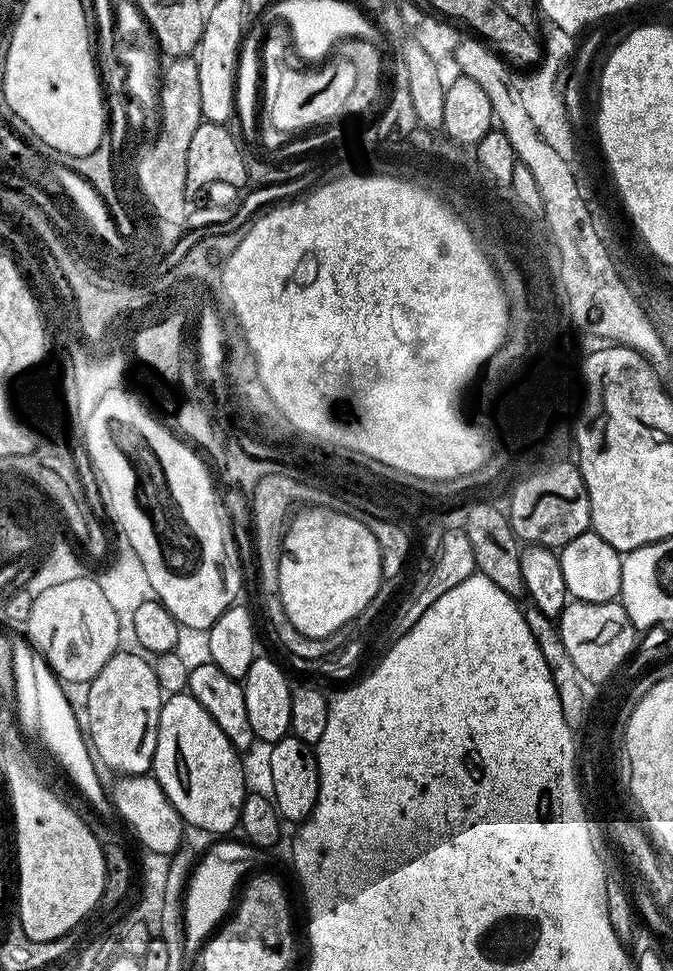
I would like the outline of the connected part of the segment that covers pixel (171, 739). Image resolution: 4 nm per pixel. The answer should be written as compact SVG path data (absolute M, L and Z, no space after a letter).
M187 691L169 695L163 701L151 771L185 825L192 827L193 824L204 832L228 832L239 825L240 807L246 795L240 757L241 753L232 745L230 738L218 730L218 722L214 722L214 718L210 718L210 714L206 714L203 706Z

